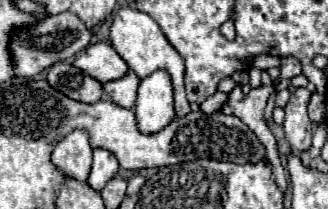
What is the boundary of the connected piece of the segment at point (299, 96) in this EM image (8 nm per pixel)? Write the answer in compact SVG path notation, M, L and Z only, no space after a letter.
M300 87L290 96L284 108L286 110L284 132L286 132L286 140L292 152L310 150L310 144L312 144L312 122L306 112L310 96L311 93L306 88Z

